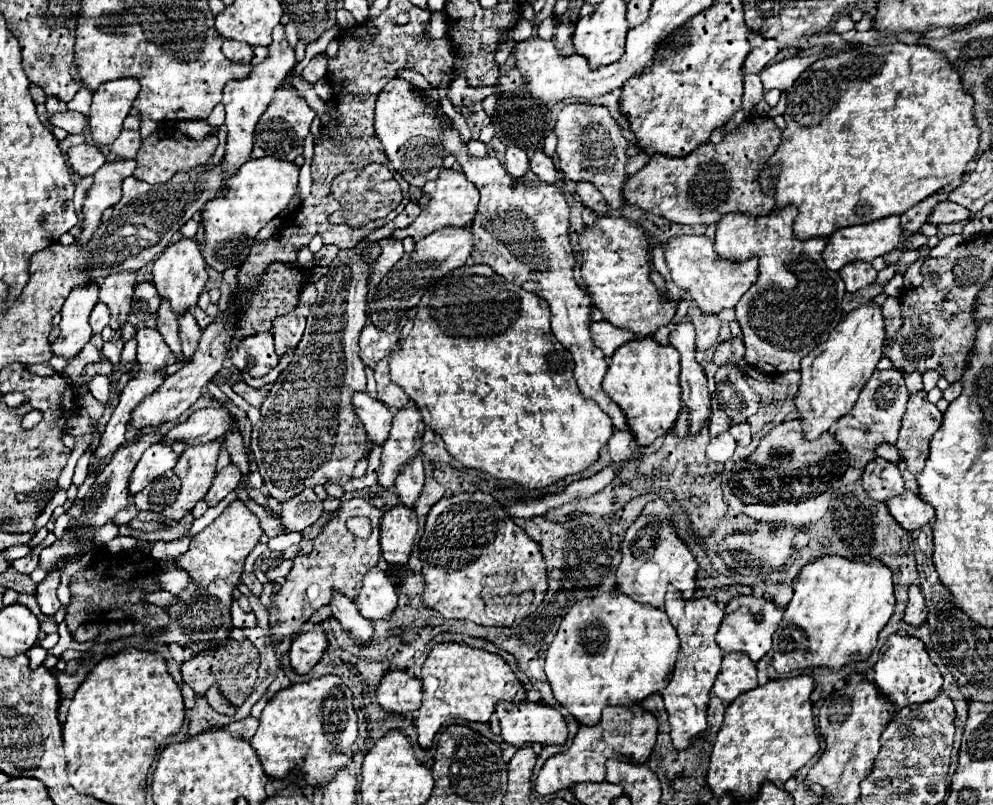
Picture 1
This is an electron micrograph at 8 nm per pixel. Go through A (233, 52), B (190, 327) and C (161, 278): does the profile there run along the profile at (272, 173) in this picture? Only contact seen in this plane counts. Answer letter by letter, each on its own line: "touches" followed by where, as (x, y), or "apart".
A: apart
B: apart
C: touches (202, 255)

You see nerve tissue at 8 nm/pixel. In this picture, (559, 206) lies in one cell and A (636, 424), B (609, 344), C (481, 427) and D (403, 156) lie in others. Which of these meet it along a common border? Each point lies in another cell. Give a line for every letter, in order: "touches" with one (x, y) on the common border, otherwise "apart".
A: touches (611, 398)
B: touches (593, 341)
C: touches (550, 328)
D: touches (441, 138)

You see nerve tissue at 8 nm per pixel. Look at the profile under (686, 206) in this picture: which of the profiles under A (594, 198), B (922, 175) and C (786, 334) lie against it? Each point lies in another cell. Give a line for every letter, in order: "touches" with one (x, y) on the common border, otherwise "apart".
A: apart
B: touches (774, 183)
C: touches (744, 213)

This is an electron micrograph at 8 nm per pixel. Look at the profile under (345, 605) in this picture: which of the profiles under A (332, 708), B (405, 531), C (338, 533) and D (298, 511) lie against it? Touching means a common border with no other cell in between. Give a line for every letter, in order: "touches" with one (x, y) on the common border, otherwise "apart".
A: apart
B: apart
C: touches (341, 594)
D: apart

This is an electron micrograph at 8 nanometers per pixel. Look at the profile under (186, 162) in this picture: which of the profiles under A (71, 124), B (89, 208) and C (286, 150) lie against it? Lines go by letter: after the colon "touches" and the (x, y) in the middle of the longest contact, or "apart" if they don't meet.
A: apart
B: touches (135, 167)
C: apart

